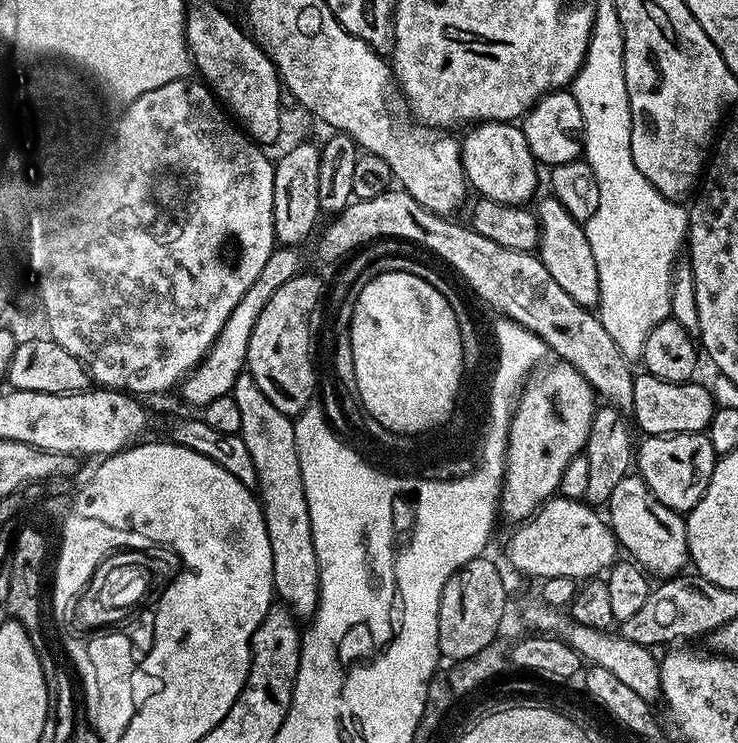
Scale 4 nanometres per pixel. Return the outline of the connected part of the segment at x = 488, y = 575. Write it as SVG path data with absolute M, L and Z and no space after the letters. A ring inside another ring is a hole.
M481 554L466 562L446 582L442 590L442 598L438 606L438 646L440 655L445 661L459 662L478 654L480 650L486 649L498 638L496 632L500 623L504 620L504 607L508 604L508 592L504 589L504 576L500 568L492 560L487 560L487 555Z

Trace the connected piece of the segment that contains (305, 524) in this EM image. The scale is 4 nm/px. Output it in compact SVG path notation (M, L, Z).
M247 370L234 382L231 393L238 402L242 426L238 435L246 442L250 458L254 458L256 488L260 509L264 511L266 530L272 551L272 587L275 595L300 618L311 617L320 600L320 571L318 554L314 550L314 538L310 526L310 510L306 502L306 490L302 482L302 470L296 449L296 425L262 390Z

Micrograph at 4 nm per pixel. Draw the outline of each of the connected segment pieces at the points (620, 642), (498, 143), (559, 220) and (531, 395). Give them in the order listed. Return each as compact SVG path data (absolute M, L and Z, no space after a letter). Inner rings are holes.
M543 602L535 603L528 604L524 608L524 620L532 627L530 629L533 633L562 634L565 643L570 645L585 661L610 670L610 674L615 674L625 686L630 686L630 690L634 690L638 698L649 702L661 699L660 660L658 656L655 656L657 653L653 649L642 646L638 642L630 642L630 638L622 638L614 630L574 624L561 609L552 608Z
M480 122L465 132L468 133L464 140L462 136L459 145L464 177L469 185L473 189L477 188L480 191L477 193L485 200L517 206L527 205L537 195L538 162L528 148L523 127L512 122Z
M551 194L542 196L534 204L536 219L540 221L539 258L546 266L546 270L550 270L550 278L554 278L554 282L558 282L558 286L562 286L562 290L566 290L566 294L570 294L570 298L578 302L578 306L589 310L595 309L600 302L598 266L594 266L594 250L590 250L590 242L584 233L584 224L575 220L566 210L566 206L558 202L556 196Z
M565 362L548 363L541 363L525 380L516 406L512 409L512 421L508 427L508 453L504 459L504 485L500 491L499 506L499 511L503 515L505 512L512 522L527 520L544 501L557 495L562 470L566 470L570 458L583 453L584 444L590 434L590 422L598 407L594 399L594 389L576 367Z

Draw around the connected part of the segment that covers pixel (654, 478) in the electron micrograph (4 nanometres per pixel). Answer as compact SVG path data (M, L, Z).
M707 431L679 432L669 436L644 436L634 452L635 471L650 486L656 498L681 514L692 511L714 474L718 453L710 442Z

